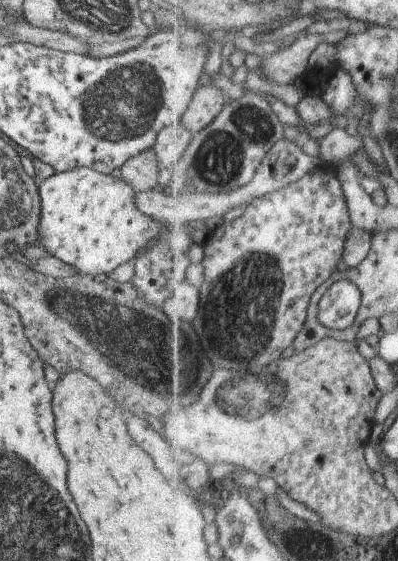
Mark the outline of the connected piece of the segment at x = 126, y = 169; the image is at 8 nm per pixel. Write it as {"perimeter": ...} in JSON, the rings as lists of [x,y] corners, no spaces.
{"perimeter":[[[149,148],[130,157],[121,167],[120,176],[134,192],[158,191],[173,180],[165,177],[157,167],[155,152]]]}

